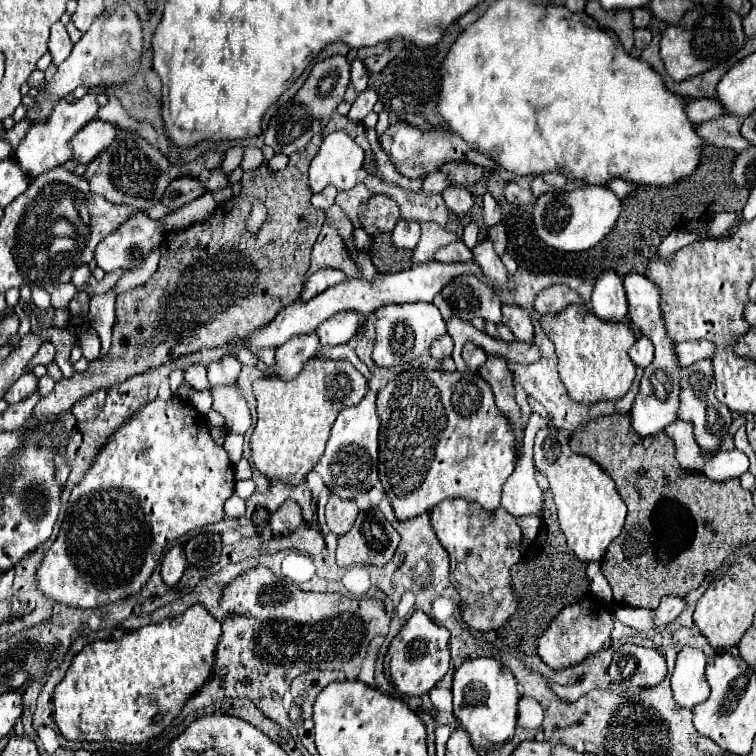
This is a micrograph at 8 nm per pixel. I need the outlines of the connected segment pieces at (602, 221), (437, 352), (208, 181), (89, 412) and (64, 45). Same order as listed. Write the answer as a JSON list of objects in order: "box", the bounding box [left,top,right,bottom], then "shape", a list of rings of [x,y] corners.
[{"box":[534,186,620,252],"shape":[[[584,186],[572,192],[550,192],[536,198],[534,204],[534,226],[540,240],[562,252],[584,252],[596,246],[616,224],[620,216],[620,198],[614,196],[606,186]]]},{"box":[430,334,454,362],"shape":[[[444,334],[444,338],[436,340],[436,346],[432,346],[430,354],[432,354],[432,358],[436,358],[440,362],[440,360],[452,356],[452,350],[454,350],[454,342],[452,342],[452,338],[448,334]]]},{"box":[198,168,228,192],"shape":[[[220,168],[218,170],[202,170],[202,174],[198,176],[198,180],[204,184],[204,188],[208,192],[222,190],[228,184],[228,176]]]},{"box":[72,390,106,420],"shape":[[[98,390],[86,398],[82,398],[80,402],[74,404],[72,408],[72,414],[78,418],[78,420],[90,420],[98,414],[98,410],[102,408],[104,404],[104,398],[106,398],[106,390]]]},{"box":[48,22,72,66],"shape":[[[56,22],[56,24],[52,26],[48,50],[50,50],[52,60],[54,60],[56,66],[70,56],[70,52],[72,52],[72,42],[70,42],[68,32],[66,32],[66,28],[62,26],[62,22]]]}]

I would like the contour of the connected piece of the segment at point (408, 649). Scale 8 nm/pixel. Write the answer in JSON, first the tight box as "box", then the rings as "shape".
{"box":[384,610,450,696],"shape":[[[416,610],[406,620],[400,634],[388,646],[388,652],[384,656],[384,676],[404,696],[428,694],[436,686],[436,682],[440,682],[448,672],[450,666],[448,640],[450,632],[446,628],[432,622],[422,610]]]}

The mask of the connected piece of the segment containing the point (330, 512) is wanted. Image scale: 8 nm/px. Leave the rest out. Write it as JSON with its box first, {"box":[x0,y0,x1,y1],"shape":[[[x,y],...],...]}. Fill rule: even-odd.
{"box":[326,494,358,536],"shape":[[[334,494],[330,496],[326,504],[326,524],[336,536],[346,534],[354,526],[356,514],[358,514],[358,506],[354,500],[342,500]]]}

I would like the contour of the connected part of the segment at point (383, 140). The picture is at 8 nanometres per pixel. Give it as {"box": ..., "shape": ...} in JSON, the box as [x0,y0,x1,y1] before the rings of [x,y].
{"box":[380,122,496,178],"shape":[[[398,122],[394,126],[388,126],[388,130],[380,136],[380,144],[382,144],[384,152],[390,156],[392,164],[398,168],[398,172],[408,178],[428,176],[428,174],[440,170],[440,166],[454,162],[454,160],[466,160],[466,162],[486,166],[486,168],[496,166],[490,158],[484,158],[484,154],[476,154],[476,150],[470,150],[470,146],[456,134],[450,134],[444,130],[432,130],[432,132],[424,134],[420,128],[414,128],[406,122]]]}

